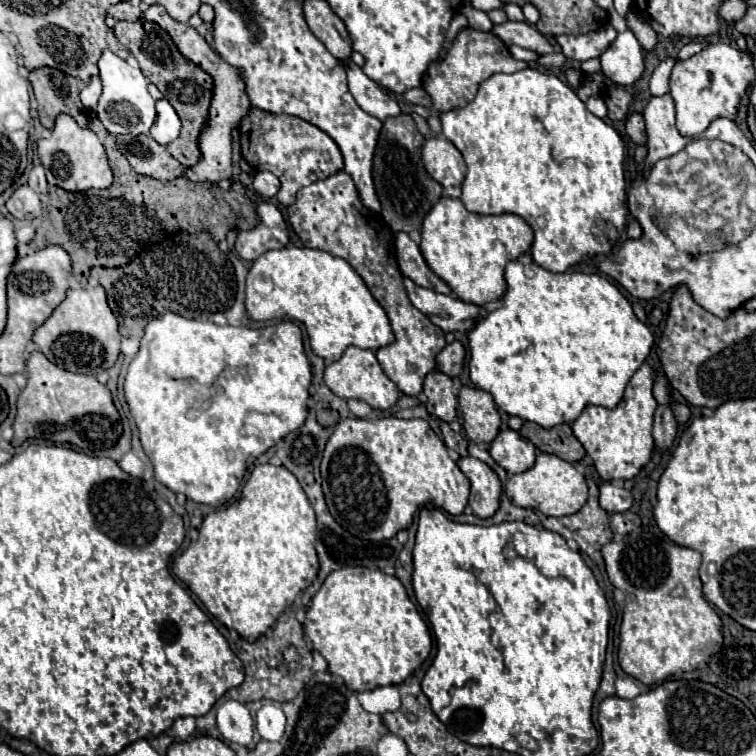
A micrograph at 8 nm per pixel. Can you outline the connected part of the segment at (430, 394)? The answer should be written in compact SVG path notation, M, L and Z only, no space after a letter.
M440 370L428 374L424 380L424 394L428 398L426 408L432 416L444 422L452 422L456 418L458 398L454 394L454 382L450 376Z

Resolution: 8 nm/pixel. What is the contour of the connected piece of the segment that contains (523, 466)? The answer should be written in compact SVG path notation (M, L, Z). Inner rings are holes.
M502 430L490 446L490 456L508 474L520 474L536 462L536 446L514 430Z

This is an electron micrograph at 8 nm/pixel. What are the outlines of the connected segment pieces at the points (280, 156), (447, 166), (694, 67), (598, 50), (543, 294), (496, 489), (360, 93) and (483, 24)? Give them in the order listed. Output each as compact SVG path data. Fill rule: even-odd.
M252 108L240 122L240 146L244 160L254 170L270 170L282 182L276 194L278 202L290 206L296 200L296 192L316 180L324 180L344 168L342 152L338 144L318 126L288 114L272 114Z
M432 136L422 146L422 160L428 174L444 188L460 186L466 174L466 164L460 150L444 136Z
M716 42L688 60L678 58L670 78L670 94L676 104L676 126L680 134L696 136L702 130L706 130L716 116L734 118L736 106L744 92L748 90L748 86L752 84L752 80L754 80L752 60L744 52L724 42Z
M606 24L580 38L574 38L568 34L558 34L556 42L560 44L566 58L584 62L590 58L598 58L602 52L606 52L606 48L616 40L616 36L618 36L618 32L614 30L614 26Z
M518 260L508 262L504 276L508 282L504 306L482 318L468 334L470 380L490 392L498 408L542 428L572 424L588 404L616 408L626 384L644 364L654 344L652 332L636 318L622 292L600 274L556 274L538 264L524 266Z
M460 458L458 460L460 470L470 480L470 508L478 518L490 518L498 510L502 484L498 474L476 458Z
M352 60L346 62L346 72L348 72L348 88L364 112L372 114L374 118L378 118L382 122L386 118L400 114L398 102L392 96L388 96L386 92L382 92L380 86L374 80L370 80L362 72L362 68L356 66Z
M467 5L462 10L468 20L468 25L474 29L489 32L493 28L493 24L485 12L476 10Z

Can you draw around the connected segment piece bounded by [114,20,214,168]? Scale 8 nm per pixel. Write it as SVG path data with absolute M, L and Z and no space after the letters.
M136 20L136 22L116 22L114 26L116 38L130 50L130 54L138 60L144 76L158 86L158 90L164 94L164 98L174 106L182 120L182 130L176 140L172 140L166 148L168 152L184 166L190 168L196 162L202 160L200 152L200 134L206 128L208 122L208 112L214 96L214 80L208 72L204 72L200 66L190 62L180 54L172 38L158 26L146 20Z

